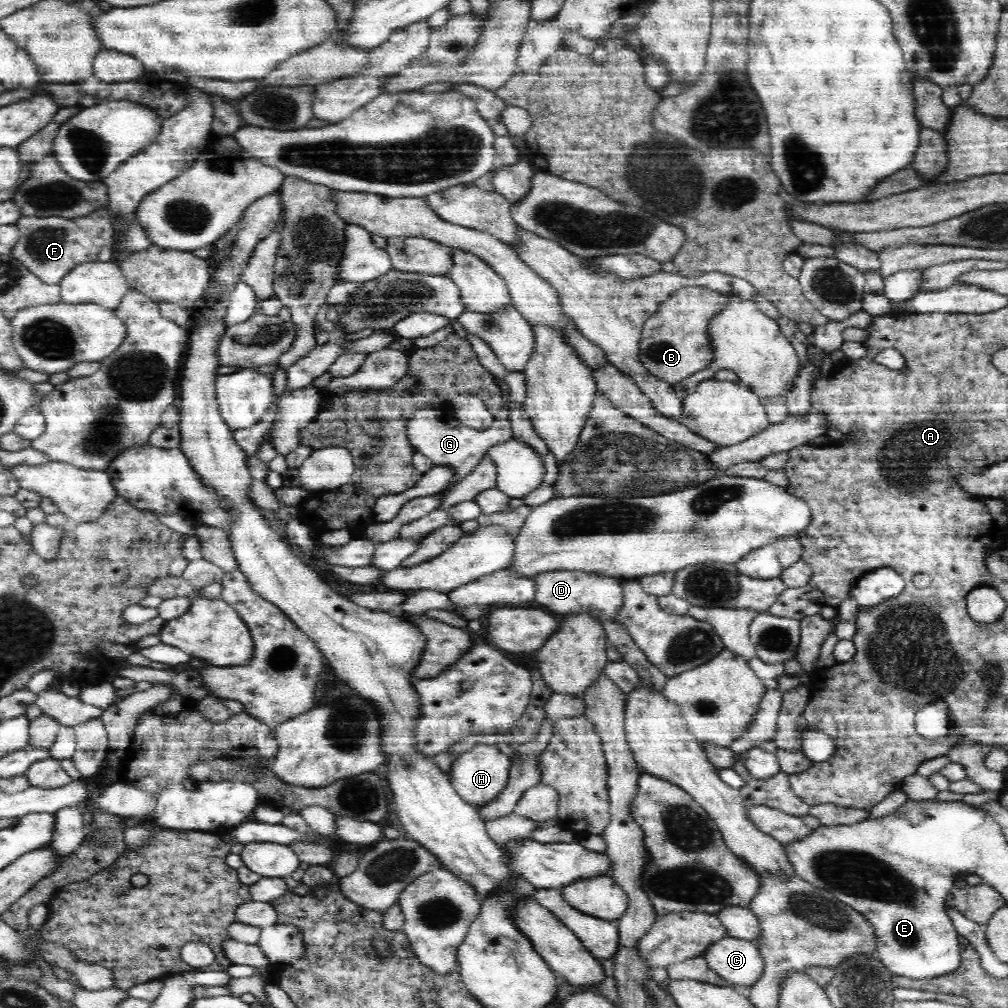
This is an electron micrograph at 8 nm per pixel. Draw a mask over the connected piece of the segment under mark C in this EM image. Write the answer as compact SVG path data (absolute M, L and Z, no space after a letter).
M727 936L708 949L702 957L716 974L729 984L752 986L762 977L765 961L755 941Z

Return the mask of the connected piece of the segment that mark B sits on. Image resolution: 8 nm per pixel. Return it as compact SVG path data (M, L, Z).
M686 286L660 303L656 314L645 323L640 340L640 361L646 370L673 385L704 368L714 360L709 336L710 320L728 304L728 297L706 286Z

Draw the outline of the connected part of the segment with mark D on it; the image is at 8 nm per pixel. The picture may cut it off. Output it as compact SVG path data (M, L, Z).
M550 570L533 578L535 581L534 604L544 604L544 608L560 617L566 613L579 613L587 610L596 614L602 622L614 619L624 604L623 583L621 579L588 573L581 570Z

